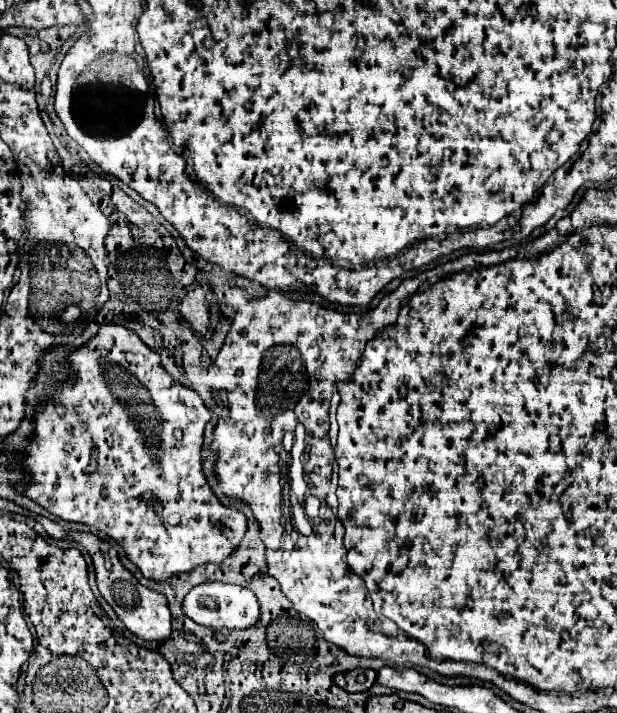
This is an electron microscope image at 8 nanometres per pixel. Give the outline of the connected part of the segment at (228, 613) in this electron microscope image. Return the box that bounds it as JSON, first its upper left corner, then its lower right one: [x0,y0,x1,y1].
[183,583,261,629]

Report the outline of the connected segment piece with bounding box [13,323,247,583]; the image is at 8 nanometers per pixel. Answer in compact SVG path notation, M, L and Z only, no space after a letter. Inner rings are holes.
M107 323L101 325L95 337L91 337L85 345L81 345L67 357L67 363L69 363L69 367L73 367L73 377L65 381L65 385L63 385L63 389L59 389L59 393L39 399L39 407L35 409L39 413L33 419L33 435L29 437L29 443L21 457L21 473L25 475L25 481L13 483L13 487L21 495L27 495L31 501L35 501L43 509L47 509L49 513L53 513L61 519L67 519L67 521L85 523L85 525L95 527L97 531L105 533L107 537L115 539L125 549L129 561L133 561L139 567L139 571L143 573L143 577L147 577L151 581L161 583L161 581L171 579L177 573L191 573L199 565L221 563L223 559L227 559L237 549L237 545L241 543L241 539L247 531L247 517L239 509L225 507L211 491L207 477L203 473L203 457L201 457L203 429L205 429L207 421L211 419L211 411L205 407L203 399L191 387L175 383L171 379L171 375L167 375L167 371L163 371L159 353L151 351L139 339L139 335L135 335L135 331L127 331L123 325L107 325ZM51 401L53 401L53 415L51 415L51 411L41 411Z

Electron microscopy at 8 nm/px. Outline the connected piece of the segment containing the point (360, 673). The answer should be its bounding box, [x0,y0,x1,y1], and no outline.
[335,669,377,693]

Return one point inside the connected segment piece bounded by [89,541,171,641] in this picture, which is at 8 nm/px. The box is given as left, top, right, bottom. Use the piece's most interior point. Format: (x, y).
(144, 612)

